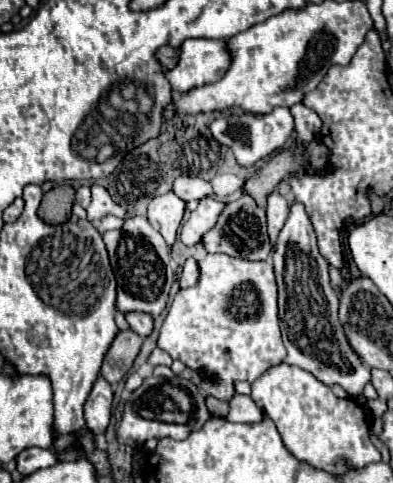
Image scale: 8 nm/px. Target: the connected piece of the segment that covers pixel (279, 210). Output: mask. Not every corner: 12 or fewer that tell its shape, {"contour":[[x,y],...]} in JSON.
{"contour":[[277,191],[267,195],[271,243],[289,213],[289,203]]}

